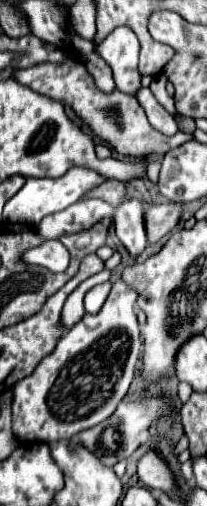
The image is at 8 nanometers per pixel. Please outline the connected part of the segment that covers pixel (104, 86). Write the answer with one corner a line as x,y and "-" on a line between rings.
90,53
88,57
84,57
84,61
102,91
112,91
116,87
114,79
112,79
112,69
106,65
106,61
102,57
98,57
96,53

